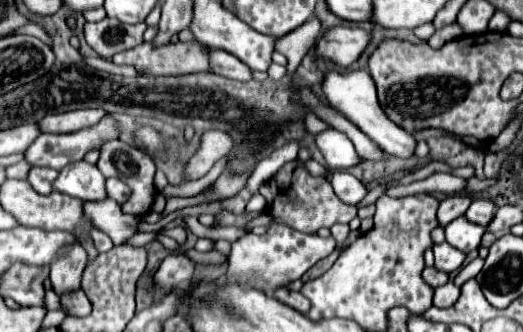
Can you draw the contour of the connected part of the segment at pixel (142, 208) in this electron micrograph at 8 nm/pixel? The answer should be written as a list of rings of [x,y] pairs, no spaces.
[[[107,141],[101,147],[97,167],[105,177],[123,175],[133,195],[125,203],[125,213],[145,215],[153,203],[153,159],[125,141]]]

